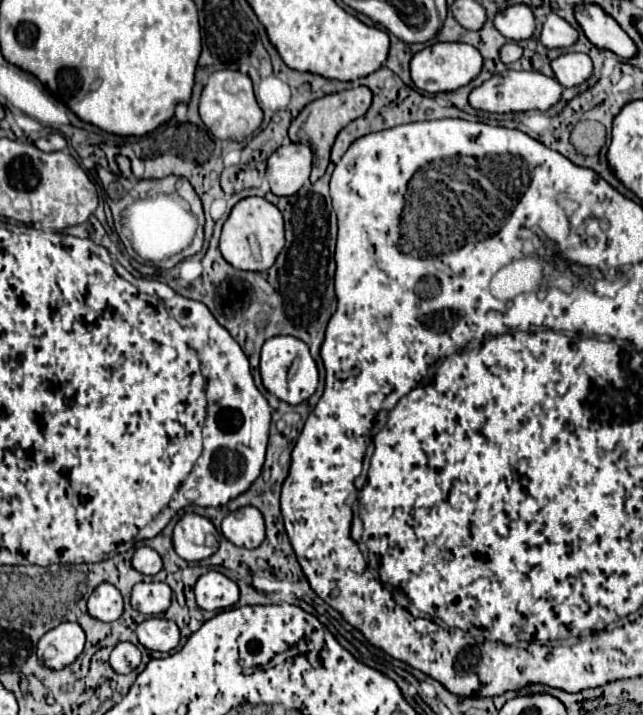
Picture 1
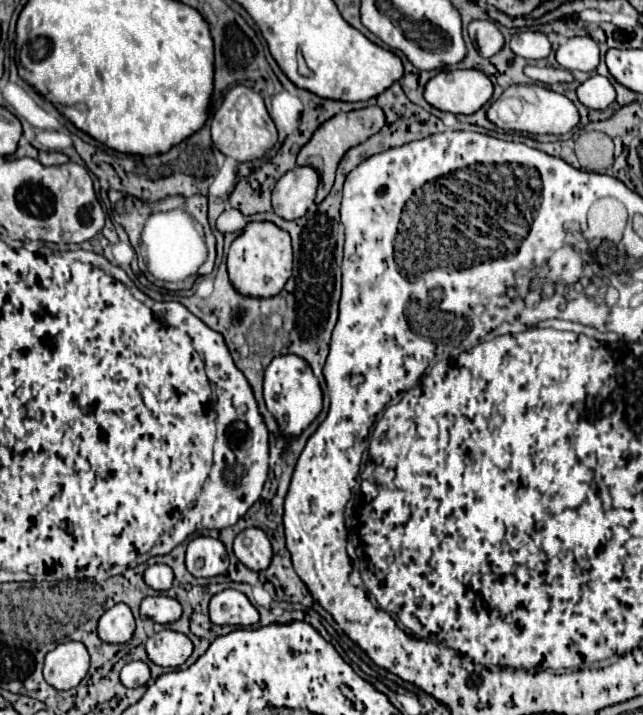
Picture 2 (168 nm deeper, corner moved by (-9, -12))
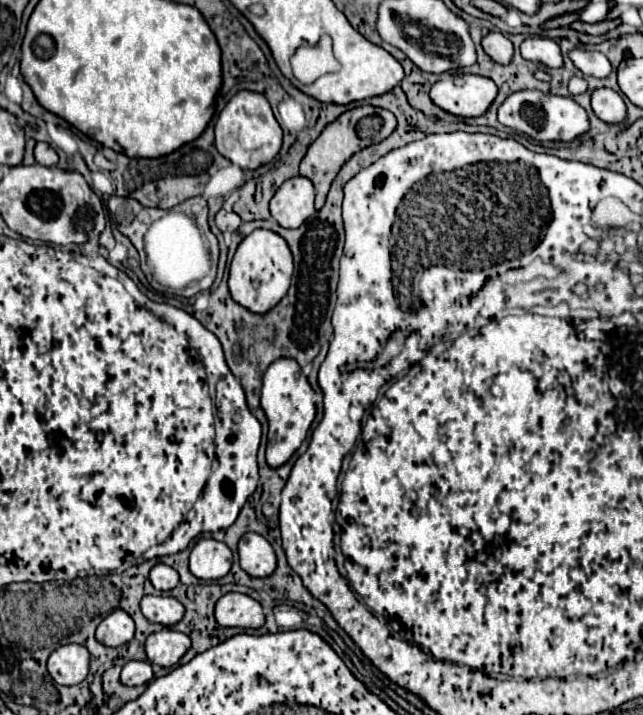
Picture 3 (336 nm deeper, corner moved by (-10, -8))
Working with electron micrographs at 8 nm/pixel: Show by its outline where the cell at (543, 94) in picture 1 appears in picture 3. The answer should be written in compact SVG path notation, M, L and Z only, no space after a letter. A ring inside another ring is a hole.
M522 90L508 96L498 110L498 120L504 126L532 136L538 142L572 142L590 130L588 114L580 104L576 104L570 96L562 98L540 90Z

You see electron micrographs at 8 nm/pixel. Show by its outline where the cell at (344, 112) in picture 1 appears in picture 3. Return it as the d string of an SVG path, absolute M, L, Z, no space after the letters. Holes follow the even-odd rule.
M358 106L358 108L352 108L352 110L344 112L342 116L338 116L338 120L334 120L334 124L328 124L328 126L322 130L322 134L316 138L316 142L308 148L308 152L306 152L306 156L304 156L302 164L300 164L300 174L306 176L306 178L314 184L314 190L316 190L316 210L320 210L320 208L324 206L326 194L328 194L330 184L332 184L334 176L338 174L338 170L360 150L360 142L362 142L362 140L356 136L356 124L358 124L358 120L364 118L364 116L372 116L372 114L376 114L376 116L380 116L380 118L384 120L382 130L380 130L380 134L378 134L378 140L386 140L386 138L394 132L394 128L396 128L396 118L394 118L394 114L388 112L388 110L384 110L384 108Z

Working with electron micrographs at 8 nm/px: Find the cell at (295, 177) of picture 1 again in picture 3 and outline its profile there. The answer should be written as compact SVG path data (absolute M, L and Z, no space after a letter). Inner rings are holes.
M308 178L286 180L270 200L270 214L282 228L298 228L314 214L314 186Z

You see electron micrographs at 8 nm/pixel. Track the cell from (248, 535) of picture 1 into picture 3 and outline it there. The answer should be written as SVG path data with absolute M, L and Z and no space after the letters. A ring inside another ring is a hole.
M254 532L242 536L238 544L240 568L252 578L268 578L276 570L276 554L270 542Z

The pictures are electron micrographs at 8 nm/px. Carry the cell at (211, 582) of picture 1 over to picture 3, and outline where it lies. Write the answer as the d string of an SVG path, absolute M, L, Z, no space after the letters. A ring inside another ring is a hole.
M230 592L216 604L216 620L226 628L260 628L264 624L264 612L254 598Z

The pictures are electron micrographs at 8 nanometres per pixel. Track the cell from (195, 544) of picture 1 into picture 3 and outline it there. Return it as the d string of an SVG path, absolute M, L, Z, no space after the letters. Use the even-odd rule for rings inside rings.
M204 538L190 554L190 572L200 580L220 580L232 568L232 552L224 542Z

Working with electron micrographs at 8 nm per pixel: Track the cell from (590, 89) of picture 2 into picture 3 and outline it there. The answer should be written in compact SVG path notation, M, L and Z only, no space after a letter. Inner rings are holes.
M610 88L594 90L592 110L606 124L620 124L626 120L626 104L620 98L620 94Z

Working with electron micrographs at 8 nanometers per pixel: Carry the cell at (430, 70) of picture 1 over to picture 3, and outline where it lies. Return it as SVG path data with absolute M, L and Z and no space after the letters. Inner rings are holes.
M456 74L444 76L440 82L436 82L432 86L430 98L438 108L454 116L478 118L486 114L496 94L498 86L490 78L474 74Z

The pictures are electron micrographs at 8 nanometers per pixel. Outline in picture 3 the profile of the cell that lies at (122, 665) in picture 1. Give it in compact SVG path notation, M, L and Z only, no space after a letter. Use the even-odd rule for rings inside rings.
M128 662L122 668L120 682L126 686L138 686L138 684L148 684L154 678L152 674L152 664L150 662Z

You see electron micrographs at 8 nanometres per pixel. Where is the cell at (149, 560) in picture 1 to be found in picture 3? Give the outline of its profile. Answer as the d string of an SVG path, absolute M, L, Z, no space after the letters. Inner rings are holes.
M156 564L152 570L150 570L150 582L156 590L162 590L162 592L168 592L172 590L180 578L178 578L178 572L172 568L172 566L166 566L166 564Z

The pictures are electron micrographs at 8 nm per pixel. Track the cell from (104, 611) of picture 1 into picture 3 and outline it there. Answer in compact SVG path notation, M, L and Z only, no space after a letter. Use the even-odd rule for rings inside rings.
M114 610L96 628L96 640L108 648L122 646L134 636L134 620L124 610Z

